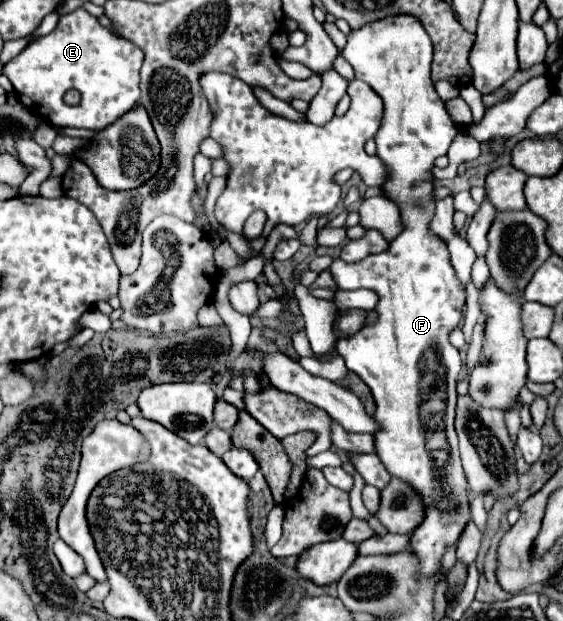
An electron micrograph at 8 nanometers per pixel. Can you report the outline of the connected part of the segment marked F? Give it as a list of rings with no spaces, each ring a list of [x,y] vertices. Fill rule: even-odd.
[[[387,16],[351,30],[347,34],[343,56],[353,66],[355,78],[367,82],[383,98],[383,120],[375,136],[377,156],[389,170],[389,180],[383,188],[385,194],[401,208],[405,230],[389,244],[385,252],[367,256],[361,260],[361,264],[345,264],[337,258],[329,266],[339,290],[369,288],[379,294],[379,304],[375,308],[379,312],[377,324],[371,324],[359,330],[353,338],[347,338],[343,344],[337,344],[337,352],[345,358],[347,368],[371,388],[375,398],[375,420],[381,424],[381,430],[375,434],[377,456],[391,476],[407,480],[427,504],[425,522],[411,534],[409,548],[419,552],[425,572],[435,572],[437,564],[441,564],[445,546],[459,540],[461,528],[465,526],[465,520],[469,520],[469,504],[457,502],[457,494],[467,498],[467,478],[463,474],[457,434],[453,428],[457,398],[455,384],[463,362],[459,358],[459,350],[449,342],[449,332],[459,326],[461,320],[465,290],[451,266],[445,242],[429,230],[429,220],[435,212],[435,204],[431,202],[431,168],[437,156],[447,154],[449,144],[459,134],[459,128],[451,122],[443,100],[433,88],[433,46],[417,16]],[[425,352],[437,354],[447,378],[445,434],[450,460],[445,466],[435,466],[435,460],[427,450],[425,428],[421,426],[419,418],[423,378],[419,362]],[[441,499],[446,499],[446,510],[445,504],[435,504],[443,501]]]

